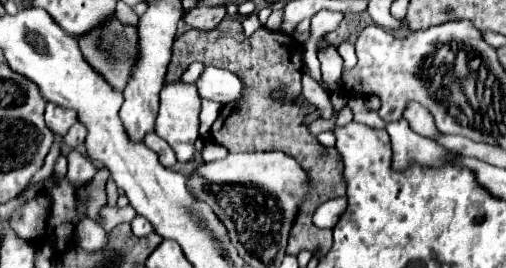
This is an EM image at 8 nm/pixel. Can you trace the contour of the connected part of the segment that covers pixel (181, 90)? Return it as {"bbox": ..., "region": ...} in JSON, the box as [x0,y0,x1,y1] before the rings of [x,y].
{"bbox":[160,81,200,163],"region":[[[180,81],[166,83],[160,97],[160,133],[168,141],[180,163],[188,163],[194,155],[194,141],[198,139],[200,97],[194,85]]]}

